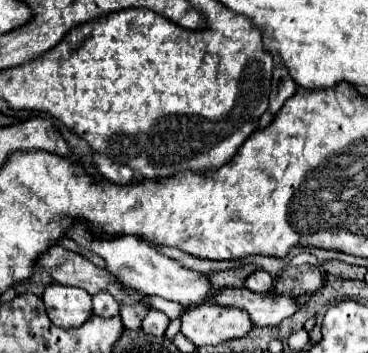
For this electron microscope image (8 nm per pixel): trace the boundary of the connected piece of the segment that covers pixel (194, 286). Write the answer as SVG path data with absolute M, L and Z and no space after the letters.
M73 224L67 234L79 246L99 254L107 262L107 268L115 276L119 276L123 280L123 284L129 284L131 288L137 288L137 290L141 290L149 296L161 296L161 298L173 300L181 306L199 306L199 304L203 304L203 302L207 302L215 296L213 284L209 282L209 278L205 274L199 274L191 268L185 268L177 260L159 254L155 248L151 248L149 244L145 244L137 236L121 236L121 238L111 238L111 240L99 240L89 232L89 228L85 228L81 224Z

